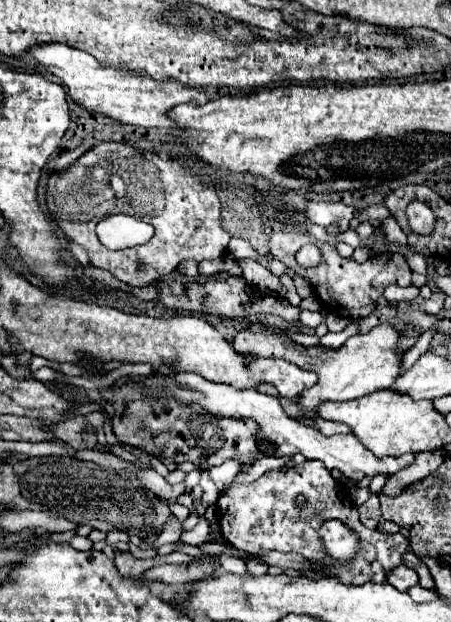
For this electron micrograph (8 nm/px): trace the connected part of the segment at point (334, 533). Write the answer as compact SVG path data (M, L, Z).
M336 519L326 521L320 527L320 537L322 543L328 551L328 555L336 557L336 559L352 559L358 553L358 535L354 531L350 531L344 523L338 523Z

